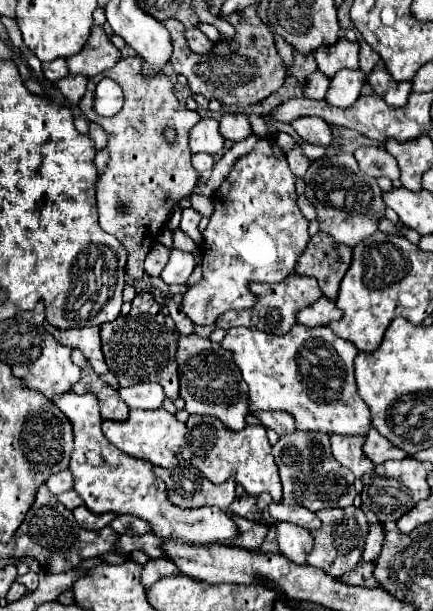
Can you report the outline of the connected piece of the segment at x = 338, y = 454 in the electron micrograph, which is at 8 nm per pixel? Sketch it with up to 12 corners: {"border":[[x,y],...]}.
{"border":[[331,436],[335,460],[355,478],[375,470],[359,436]]}

